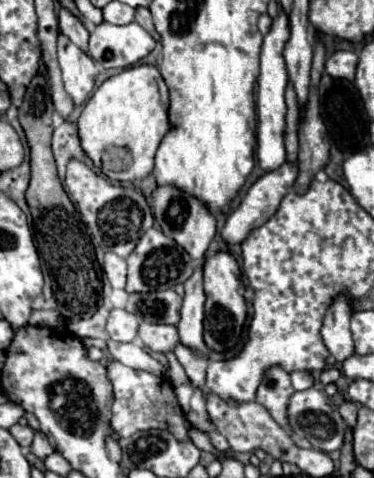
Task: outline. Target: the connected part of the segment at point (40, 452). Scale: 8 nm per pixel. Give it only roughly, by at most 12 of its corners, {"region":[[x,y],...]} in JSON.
{"region":[[35,432],[31,452],[45,460],[53,454],[43,432]]}

